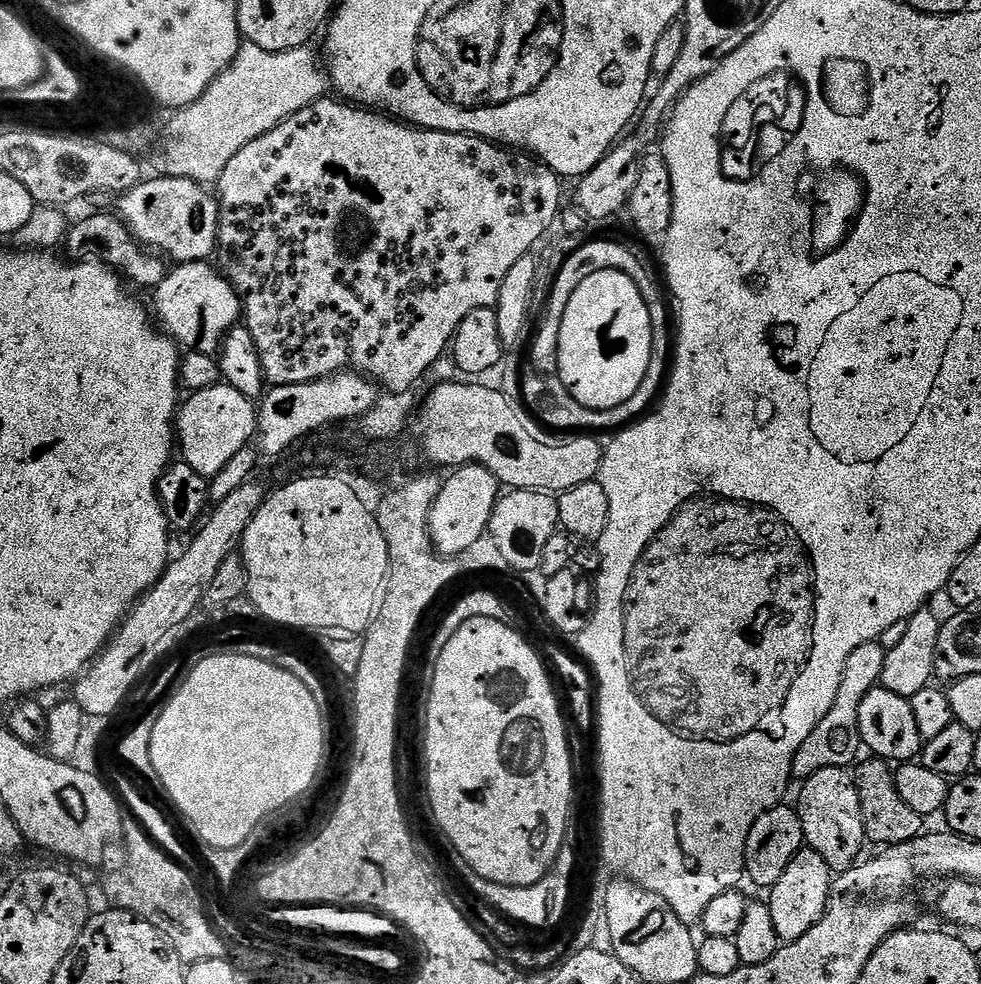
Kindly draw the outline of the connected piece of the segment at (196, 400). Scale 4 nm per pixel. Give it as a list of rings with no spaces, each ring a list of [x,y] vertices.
[[[218,383],[201,392],[192,392],[176,413],[178,448],[184,451],[183,463],[194,466],[198,474],[214,477],[238,450],[249,447],[257,435],[258,408],[238,390],[226,383]]]

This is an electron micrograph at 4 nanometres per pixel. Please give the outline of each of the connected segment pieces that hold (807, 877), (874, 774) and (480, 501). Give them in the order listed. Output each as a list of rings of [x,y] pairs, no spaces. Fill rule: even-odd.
[[[807,846],[794,854],[794,862],[786,866],[782,878],[778,878],[766,897],[770,918],[774,918],[774,930],[781,942],[793,944],[823,918],[828,909],[828,899],[832,897],[833,879],[832,867],[826,862],[826,858],[822,858],[822,854]]]
[[[879,758],[861,759],[854,768],[854,779],[858,790],[858,802],[862,806],[862,826],[864,839],[869,845],[891,846],[905,844],[925,835],[925,817],[914,810],[914,806],[907,804],[902,794],[898,794],[896,774],[889,761]]]
[[[464,464],[449,476],[452,477],[441,483],[438,498],[434,498],[428,515],[428,533],[432,544],[439,555],[446,557],[462,554],[486,536],[494,506],[502,495],[500,479],[481,464]]]

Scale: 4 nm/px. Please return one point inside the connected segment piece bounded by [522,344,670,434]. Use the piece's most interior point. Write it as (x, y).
(545, 395)

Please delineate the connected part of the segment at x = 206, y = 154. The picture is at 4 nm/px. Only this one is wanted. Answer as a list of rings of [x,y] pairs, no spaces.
[[[241,43],[234,62],[207,88],[194,103],[179,109],[172,121],[163,125],[168,132],[168,140],[164,140],[164,152],[160,152],[159,163],[155,171],[162,176],[196,180],[205,186],[212,186],[219,181],[222,170],[226,170],[226,162],[242,150],[242,146],[250,146],[254,138],[262,138],[274,126],[281,124],[286,118],[298,114],[306,106],[321,99],[324,91],[329,91],[330,81],[327,71],[318,68],[316,56],[311,47],[295,48],[289,52],[267,52],[262,46]]]

